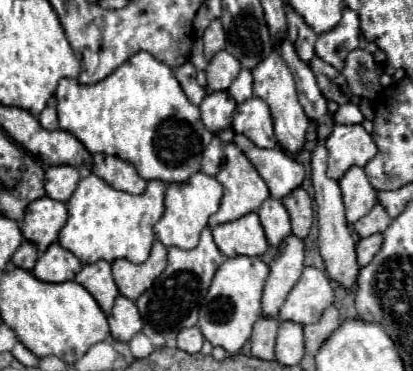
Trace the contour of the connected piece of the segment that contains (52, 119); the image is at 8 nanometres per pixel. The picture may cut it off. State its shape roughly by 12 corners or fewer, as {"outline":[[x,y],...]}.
{"outline":[[56,97],[48,99],[38,115],[44,129],[58,129]]}

